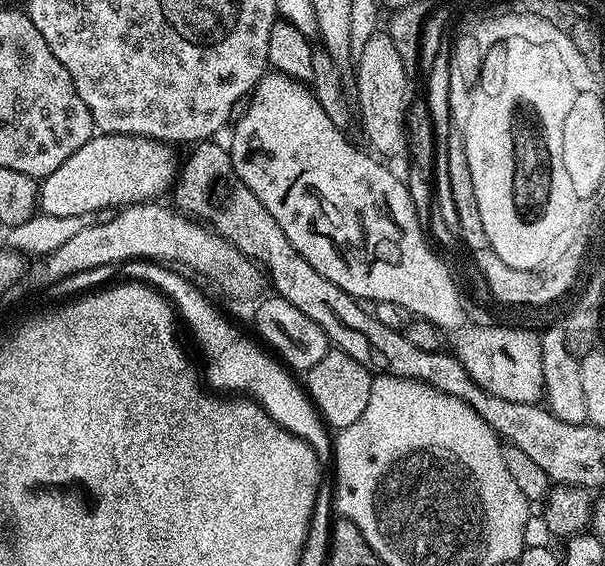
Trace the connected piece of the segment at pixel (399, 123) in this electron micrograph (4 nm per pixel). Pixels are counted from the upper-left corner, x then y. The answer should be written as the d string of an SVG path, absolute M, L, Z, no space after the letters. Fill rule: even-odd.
M381 31L381 33L373 33L369 38L366 39L365 42L360 42L359 52L355 57L355 69L357 65L357 105L361 108L361 125L365 128L365 137L367 140L373 144L372 152L376 154L378 158L384 159L386 162L394 163L393 161L397 161L400 157L404 158L407 153L407 138L405 136L405 115L409 111L409 104L415 100L415 93L413 93L413 85L411 82L410 73L405 70L403 67L403 59L399 59L399 51L395 51L395 43L391 43L391 39L389 38L388 32Z

